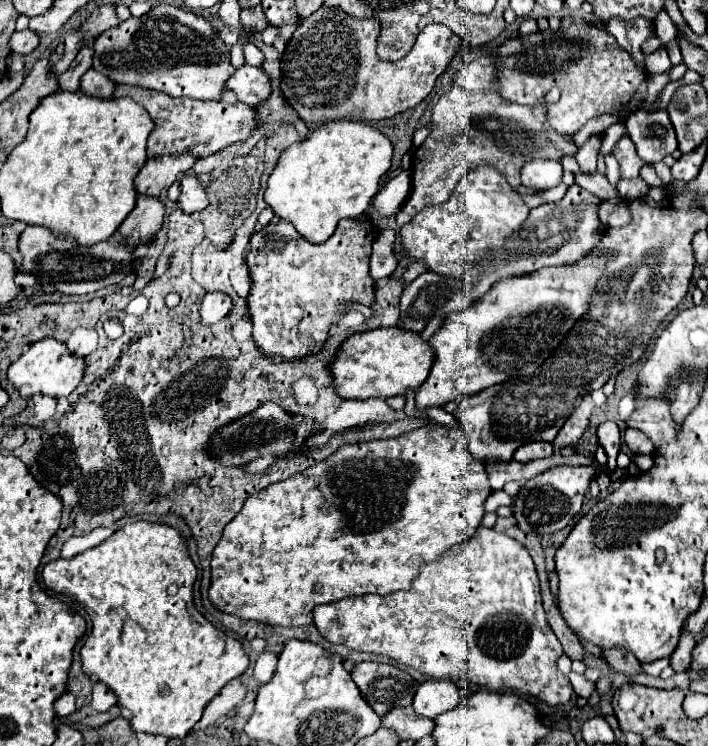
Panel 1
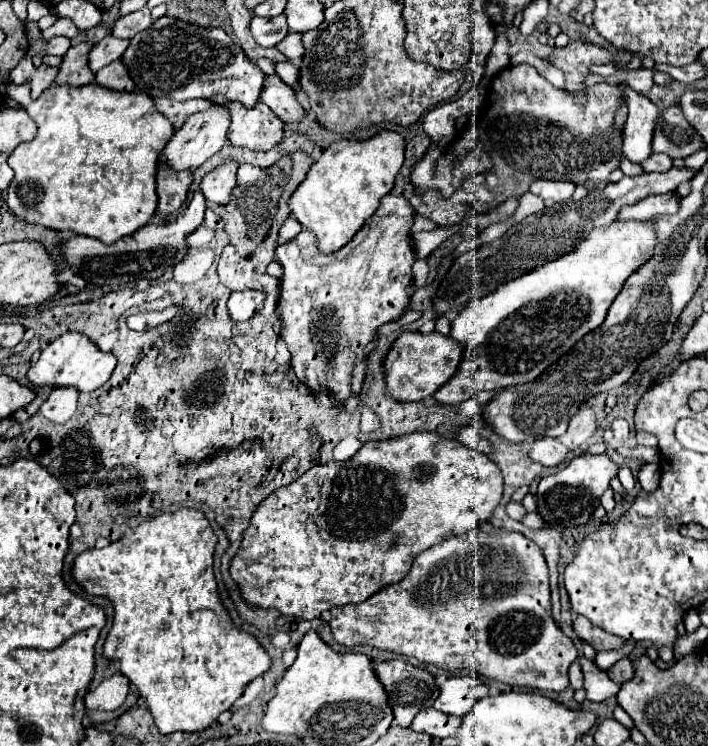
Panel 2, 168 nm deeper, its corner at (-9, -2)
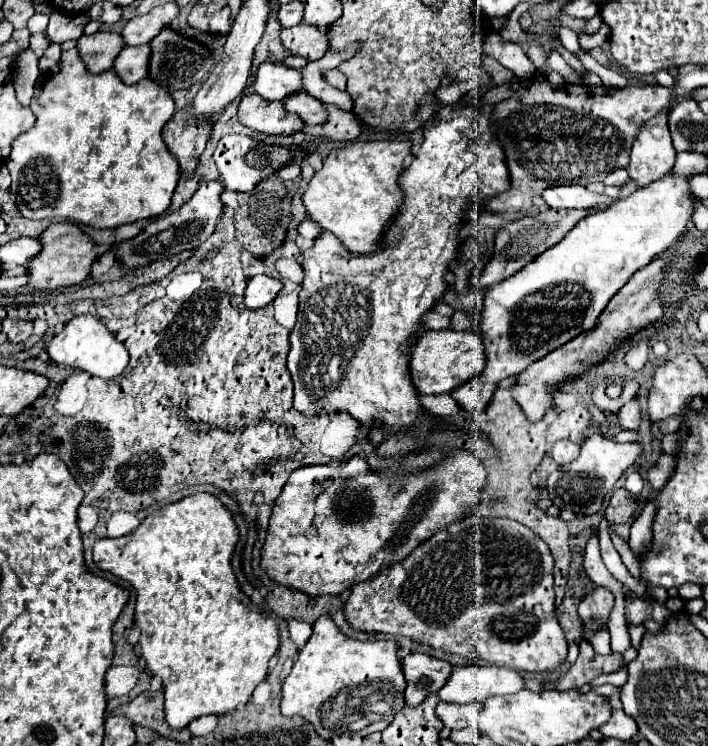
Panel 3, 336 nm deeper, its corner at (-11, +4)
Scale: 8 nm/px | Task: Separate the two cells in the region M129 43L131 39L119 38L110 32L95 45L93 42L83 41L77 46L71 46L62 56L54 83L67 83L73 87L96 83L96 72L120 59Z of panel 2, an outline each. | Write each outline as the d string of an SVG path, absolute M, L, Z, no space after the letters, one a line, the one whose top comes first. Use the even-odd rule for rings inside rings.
M108 34L101 42L97 42L89 54L89 68L93 72L98 72L104 66L111 64L114 60L121 58L121 55L127 50L131 39L119 38Z
M88 41L71 46L62 56L63 60L58 66L60 70L54 83L67 83L73 87L96 83L96 73L89 68L89 54L93 47L94 43Z

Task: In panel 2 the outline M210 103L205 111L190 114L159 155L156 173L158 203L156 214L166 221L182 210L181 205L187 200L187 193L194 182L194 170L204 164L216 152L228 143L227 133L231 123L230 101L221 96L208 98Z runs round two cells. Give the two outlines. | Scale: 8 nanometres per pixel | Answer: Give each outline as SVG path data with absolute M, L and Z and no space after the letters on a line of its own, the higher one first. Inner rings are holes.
M221 96L208 98L210 103L205 111L190 114L180 128L175 130L173 137L166 144L165 149L159 155L159 161L168 163L173 170L197 169L204 164L216 152L222 150L223 146L228 143L227 133L231 123L230 110L228 104L230 101Z
M158 161L156 189L159 205L156 214L167 221L180 212L193 182L193 169L176 171L168 163Z

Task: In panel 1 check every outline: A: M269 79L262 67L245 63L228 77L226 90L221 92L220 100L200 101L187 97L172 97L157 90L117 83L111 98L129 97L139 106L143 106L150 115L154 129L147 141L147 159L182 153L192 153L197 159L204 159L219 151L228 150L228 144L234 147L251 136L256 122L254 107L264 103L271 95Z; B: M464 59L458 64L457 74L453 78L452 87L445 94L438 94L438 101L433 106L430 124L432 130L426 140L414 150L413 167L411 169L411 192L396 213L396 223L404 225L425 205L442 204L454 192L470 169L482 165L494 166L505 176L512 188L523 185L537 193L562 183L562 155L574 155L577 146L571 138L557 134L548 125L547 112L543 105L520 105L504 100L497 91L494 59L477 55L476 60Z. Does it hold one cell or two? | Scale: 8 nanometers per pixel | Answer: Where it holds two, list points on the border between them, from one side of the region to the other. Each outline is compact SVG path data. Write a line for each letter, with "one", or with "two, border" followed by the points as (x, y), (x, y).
A: two, border (226, 90), (230, 90), (241, 102), (253, 108)
B: two, border (560, 161), (541, 157), (529, 159), (520, 169), (520, 183)

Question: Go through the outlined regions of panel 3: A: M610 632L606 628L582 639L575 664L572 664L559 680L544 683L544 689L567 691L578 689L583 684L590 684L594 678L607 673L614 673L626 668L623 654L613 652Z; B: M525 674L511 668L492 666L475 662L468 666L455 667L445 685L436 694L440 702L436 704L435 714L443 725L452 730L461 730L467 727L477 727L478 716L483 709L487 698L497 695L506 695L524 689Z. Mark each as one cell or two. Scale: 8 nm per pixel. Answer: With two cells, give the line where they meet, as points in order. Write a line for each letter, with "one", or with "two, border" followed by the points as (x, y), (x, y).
A: two, border (586, 638), (596, 652), (603, 655), (612, 652)
B: two, border (440, 701), (470, 703), (478, 700), (481, 703)

